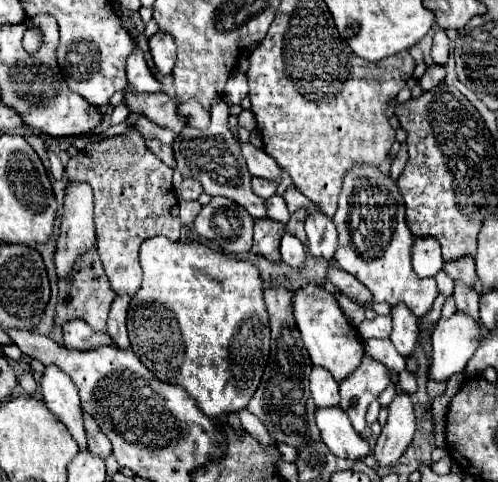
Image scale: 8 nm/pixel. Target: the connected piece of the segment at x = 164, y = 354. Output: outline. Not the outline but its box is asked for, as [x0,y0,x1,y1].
[128,236,270,418]

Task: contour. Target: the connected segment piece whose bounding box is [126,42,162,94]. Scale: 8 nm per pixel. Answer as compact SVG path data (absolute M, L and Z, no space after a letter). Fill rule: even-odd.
M138 42L134 44L132 54L126 58L126 80L132 86L134 94L154 94L154 92L162 92L160 82L154 78L154 74L150 72L144 54L138 46Z

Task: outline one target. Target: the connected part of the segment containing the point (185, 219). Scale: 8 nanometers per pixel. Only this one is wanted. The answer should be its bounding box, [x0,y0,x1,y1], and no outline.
[180,200,200,226]

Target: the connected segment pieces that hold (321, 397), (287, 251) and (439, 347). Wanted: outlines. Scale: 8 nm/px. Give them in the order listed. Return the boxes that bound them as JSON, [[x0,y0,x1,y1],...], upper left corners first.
[[310,366,340,408],[280,234,306,270],[430,312,482,382]]

